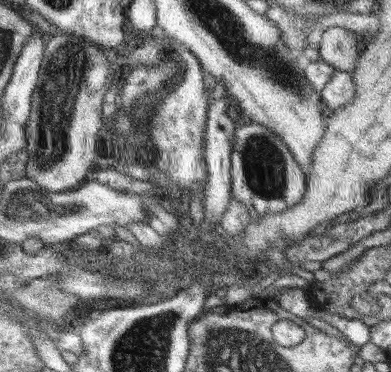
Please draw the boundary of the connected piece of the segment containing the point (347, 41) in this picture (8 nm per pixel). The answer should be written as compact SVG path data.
M341 27L325 29L322 34L319 60L330 64L337 70L353 72L357 65L360 43L358 35Z

